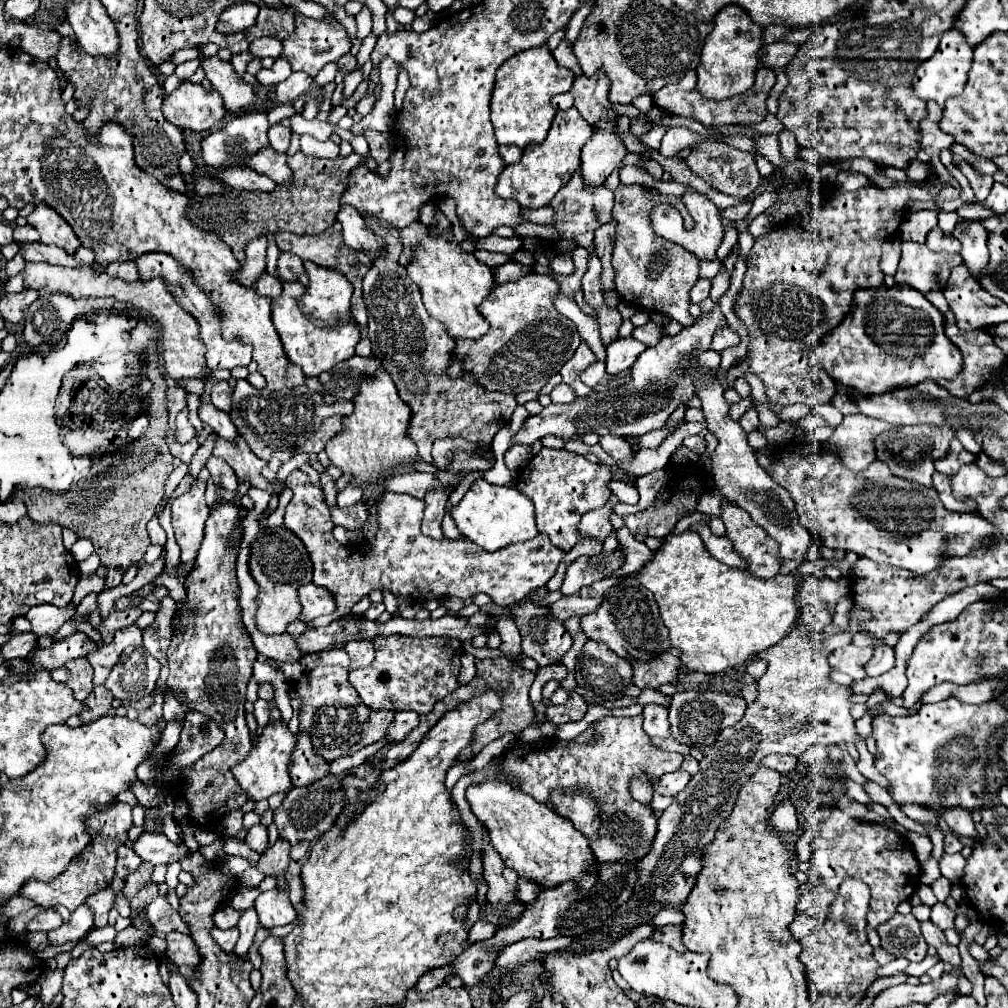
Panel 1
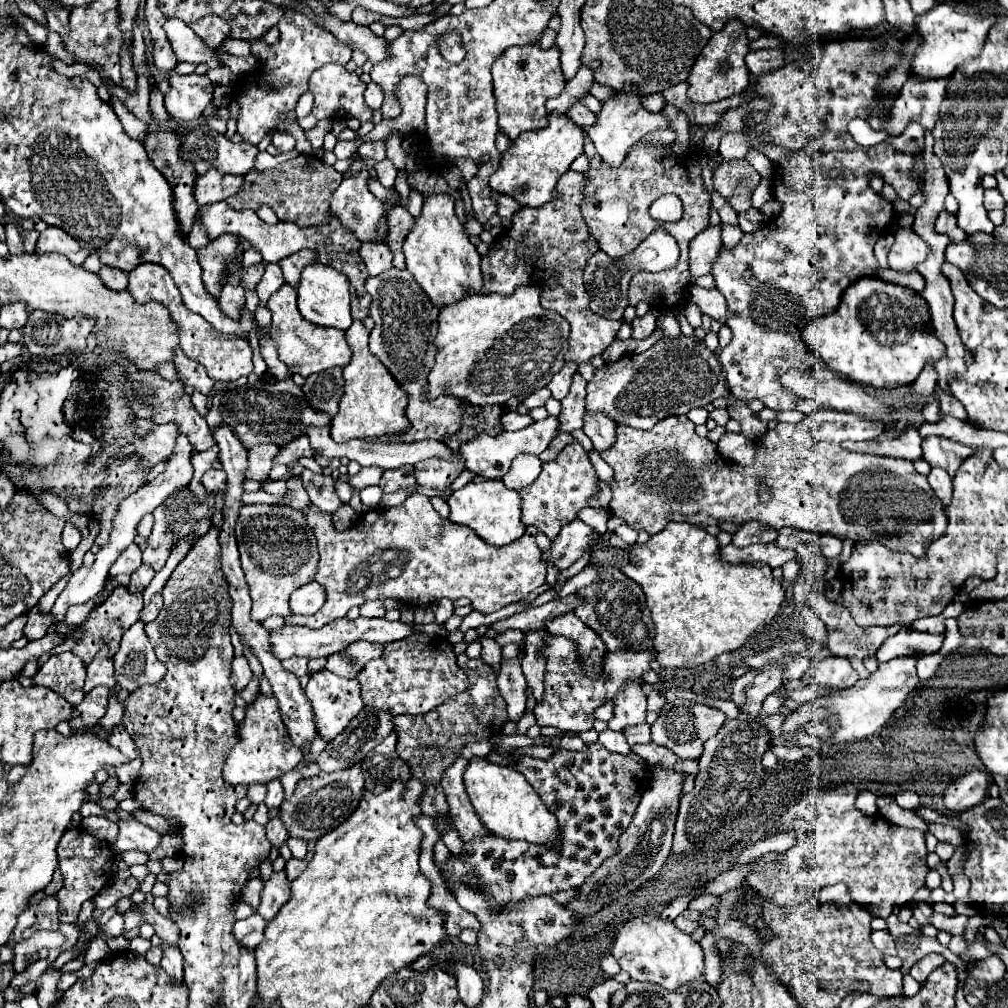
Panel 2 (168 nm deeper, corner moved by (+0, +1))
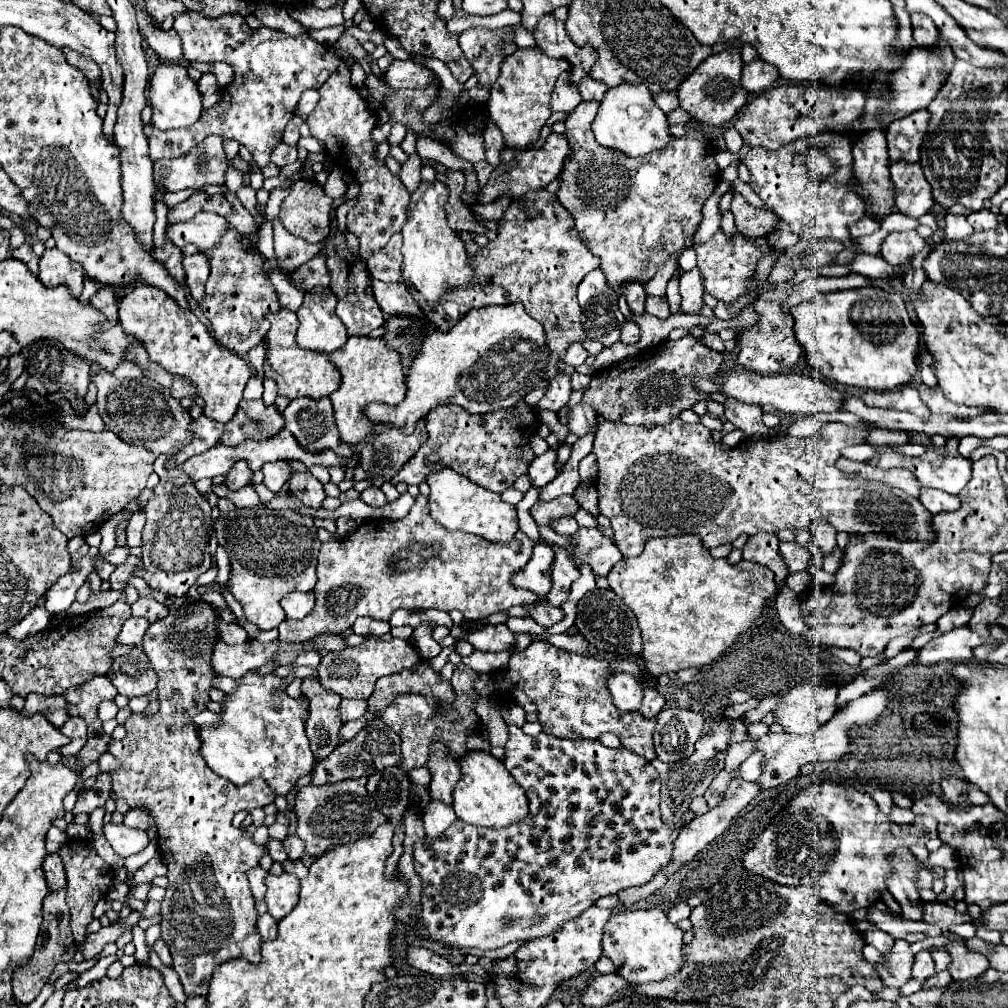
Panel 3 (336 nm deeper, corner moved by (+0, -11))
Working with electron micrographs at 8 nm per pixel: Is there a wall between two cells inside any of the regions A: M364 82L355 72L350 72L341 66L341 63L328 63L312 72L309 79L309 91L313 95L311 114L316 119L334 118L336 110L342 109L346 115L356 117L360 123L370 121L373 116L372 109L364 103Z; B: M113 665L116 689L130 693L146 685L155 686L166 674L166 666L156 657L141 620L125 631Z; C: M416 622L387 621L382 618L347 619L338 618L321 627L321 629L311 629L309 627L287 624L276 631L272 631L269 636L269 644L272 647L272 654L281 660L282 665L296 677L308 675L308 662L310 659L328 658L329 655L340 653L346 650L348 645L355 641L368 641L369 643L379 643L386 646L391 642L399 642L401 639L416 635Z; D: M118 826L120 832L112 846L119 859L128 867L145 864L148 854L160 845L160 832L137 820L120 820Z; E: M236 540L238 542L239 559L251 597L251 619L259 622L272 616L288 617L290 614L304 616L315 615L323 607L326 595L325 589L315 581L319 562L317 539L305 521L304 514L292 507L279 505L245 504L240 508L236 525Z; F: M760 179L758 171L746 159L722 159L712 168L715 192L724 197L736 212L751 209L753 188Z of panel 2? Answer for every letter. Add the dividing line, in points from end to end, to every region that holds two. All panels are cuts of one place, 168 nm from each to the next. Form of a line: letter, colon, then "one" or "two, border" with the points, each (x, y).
A: one
B: one
C: two, border (281, 660), (299, 656), (303, 656), (308, 660)
D: two, border (118, 853), (135, 850), (143, 851), (147, 854)
E: two, border (314, 580), (301, 584), (289, 595), (288, 605), (292, 613)
F: one

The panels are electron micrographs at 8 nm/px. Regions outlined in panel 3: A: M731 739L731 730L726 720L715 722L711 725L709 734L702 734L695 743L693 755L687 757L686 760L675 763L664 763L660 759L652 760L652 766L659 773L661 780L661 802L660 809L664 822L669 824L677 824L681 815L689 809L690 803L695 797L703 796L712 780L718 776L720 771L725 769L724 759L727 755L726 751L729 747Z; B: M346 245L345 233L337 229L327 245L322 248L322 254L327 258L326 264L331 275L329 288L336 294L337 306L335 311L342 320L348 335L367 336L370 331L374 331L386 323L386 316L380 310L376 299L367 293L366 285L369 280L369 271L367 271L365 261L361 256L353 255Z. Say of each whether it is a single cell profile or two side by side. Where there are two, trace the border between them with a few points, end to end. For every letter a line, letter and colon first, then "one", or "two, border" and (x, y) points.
A: one
B: one

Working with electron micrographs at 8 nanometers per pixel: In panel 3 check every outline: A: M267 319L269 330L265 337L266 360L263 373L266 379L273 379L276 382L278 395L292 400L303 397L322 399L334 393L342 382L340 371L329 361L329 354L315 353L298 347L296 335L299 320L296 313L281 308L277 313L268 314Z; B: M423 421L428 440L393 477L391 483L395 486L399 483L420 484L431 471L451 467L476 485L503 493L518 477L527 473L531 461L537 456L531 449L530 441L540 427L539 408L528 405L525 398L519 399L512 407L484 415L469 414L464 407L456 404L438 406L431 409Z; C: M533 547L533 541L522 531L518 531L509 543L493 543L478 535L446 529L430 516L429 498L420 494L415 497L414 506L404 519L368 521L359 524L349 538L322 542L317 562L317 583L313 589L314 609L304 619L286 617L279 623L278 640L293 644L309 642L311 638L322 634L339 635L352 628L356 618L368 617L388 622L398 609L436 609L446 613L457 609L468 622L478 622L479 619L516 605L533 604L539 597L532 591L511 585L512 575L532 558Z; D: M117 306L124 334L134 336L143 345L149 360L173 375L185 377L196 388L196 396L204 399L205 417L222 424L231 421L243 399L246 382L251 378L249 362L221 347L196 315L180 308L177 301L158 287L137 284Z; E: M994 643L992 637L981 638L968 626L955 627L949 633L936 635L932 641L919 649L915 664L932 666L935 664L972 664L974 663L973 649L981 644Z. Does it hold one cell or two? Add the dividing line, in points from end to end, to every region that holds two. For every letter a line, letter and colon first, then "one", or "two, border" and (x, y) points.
A: one
B: one
C: one
D: one
E: one

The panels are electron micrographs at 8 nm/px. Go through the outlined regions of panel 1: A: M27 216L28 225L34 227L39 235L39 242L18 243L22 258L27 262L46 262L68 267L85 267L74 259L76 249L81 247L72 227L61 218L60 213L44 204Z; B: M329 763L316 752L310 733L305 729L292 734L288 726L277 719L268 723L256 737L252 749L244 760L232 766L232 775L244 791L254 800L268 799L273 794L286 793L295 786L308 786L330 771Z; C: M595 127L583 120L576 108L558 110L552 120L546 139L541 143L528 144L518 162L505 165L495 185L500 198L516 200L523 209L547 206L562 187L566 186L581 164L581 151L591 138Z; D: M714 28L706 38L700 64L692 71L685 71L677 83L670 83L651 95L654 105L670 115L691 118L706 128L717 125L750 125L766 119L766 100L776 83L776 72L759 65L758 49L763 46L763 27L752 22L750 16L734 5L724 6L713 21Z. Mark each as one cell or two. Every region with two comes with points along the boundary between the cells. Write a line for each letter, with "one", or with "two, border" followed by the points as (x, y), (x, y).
A: two, border (39, 242), (61, 247), (72, 255)
B: two, border (297, 735), (292, 749), (291, 761), (288, 764), (288, 775), (293, 786)
C: one
D: two, border (759, 65), (748, 89), (723, 99), (709, 99), (695, 88), (695, 70)

